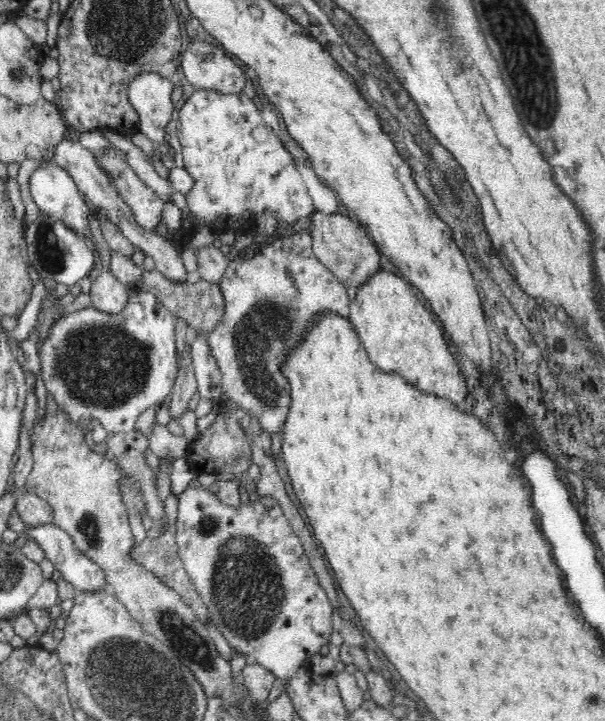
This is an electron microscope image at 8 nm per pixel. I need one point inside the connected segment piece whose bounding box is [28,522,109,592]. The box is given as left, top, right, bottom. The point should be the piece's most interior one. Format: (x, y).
(58, 546)

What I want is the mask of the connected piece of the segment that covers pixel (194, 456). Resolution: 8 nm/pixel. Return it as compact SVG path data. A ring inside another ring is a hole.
M217 410L214 422L201 432L195 441L189 443L185 457L190 472L196 472L198 475L232 472L239 477L252 463L250 448L250 441L243 436L238 421Z

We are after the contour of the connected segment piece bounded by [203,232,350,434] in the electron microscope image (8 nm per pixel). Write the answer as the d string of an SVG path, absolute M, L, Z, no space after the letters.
M298 232L268 246L263 244L262 252L252 258L244 259L244 252L240 252L236 258L229 260L219 282L225 300L223 319L211 332L203 333L222 375L224 392L236 406L258 418L261 428L270 434L281 432L291 405L289 379L283 374L283 362L287 364L290 354L302 346L304 336L322 316L335 314L348 320L350 314L347 287L318 260L312 252L312 245L310 234Z

